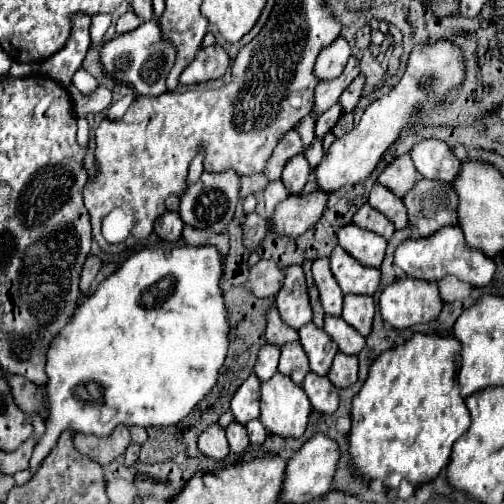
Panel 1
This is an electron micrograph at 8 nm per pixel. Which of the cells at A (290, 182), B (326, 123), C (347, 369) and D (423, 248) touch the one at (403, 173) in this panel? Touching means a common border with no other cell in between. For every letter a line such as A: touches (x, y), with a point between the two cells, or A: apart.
A: apart
B: apart
C: apart
D: apart

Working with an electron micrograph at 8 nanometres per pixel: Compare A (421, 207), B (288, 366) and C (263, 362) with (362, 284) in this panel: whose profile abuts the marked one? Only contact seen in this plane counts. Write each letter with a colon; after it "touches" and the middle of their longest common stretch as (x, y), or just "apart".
A: apart
B: apart
C: apart

